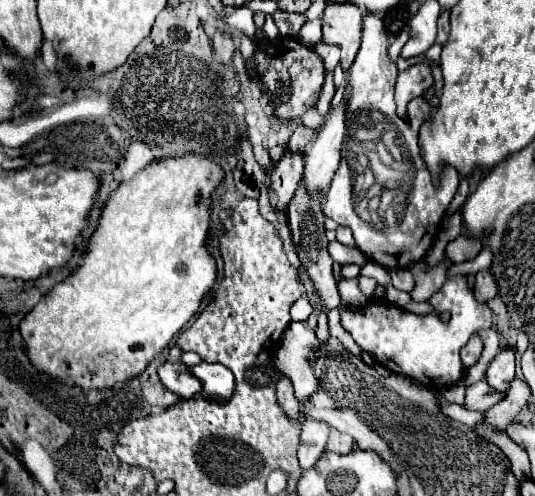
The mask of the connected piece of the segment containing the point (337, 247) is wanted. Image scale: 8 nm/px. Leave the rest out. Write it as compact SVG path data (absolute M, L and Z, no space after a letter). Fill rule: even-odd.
M332 241L328 245L328 253L330 257L340 263L340 265L352 265L352 263L358 263L360 267L364 267L364 255L356 249L356 247L346 247L338 241Z

